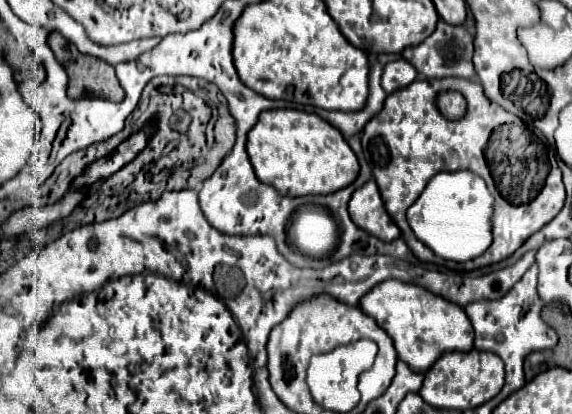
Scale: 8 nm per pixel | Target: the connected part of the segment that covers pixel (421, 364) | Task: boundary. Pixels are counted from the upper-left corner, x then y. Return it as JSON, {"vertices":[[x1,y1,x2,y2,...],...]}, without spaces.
{"vertices":[[398,280,380,282,362,298,360,310,364,310,364,314,374,318,376,324,386,330,394,342,398,358,410,364,412,370,426,372,448,350,466,352,474,348,474,330,464,308,430,290,424,290,422,286]]}

